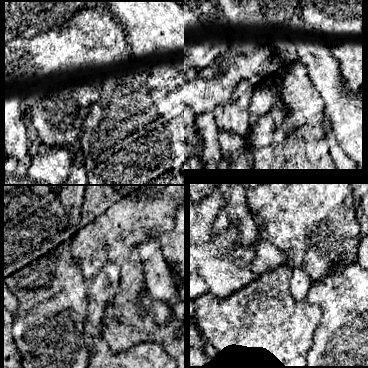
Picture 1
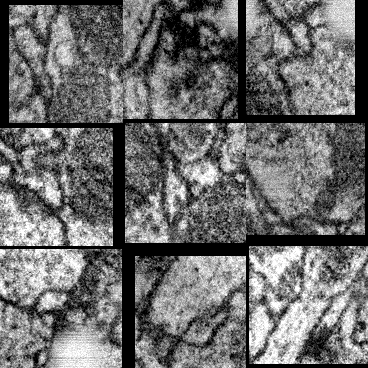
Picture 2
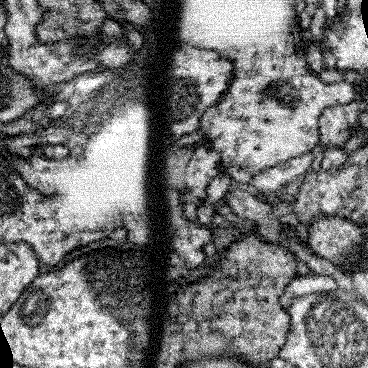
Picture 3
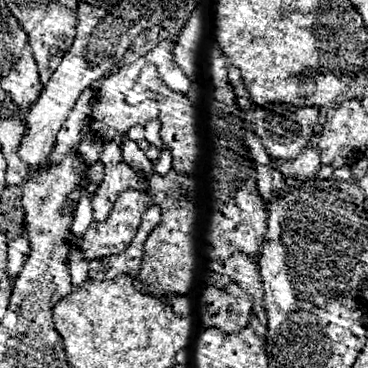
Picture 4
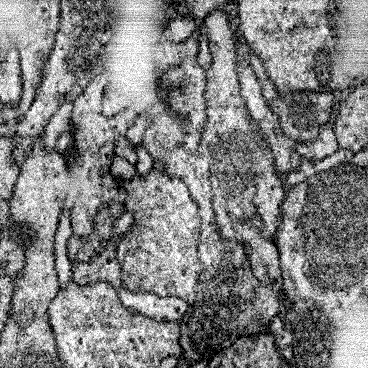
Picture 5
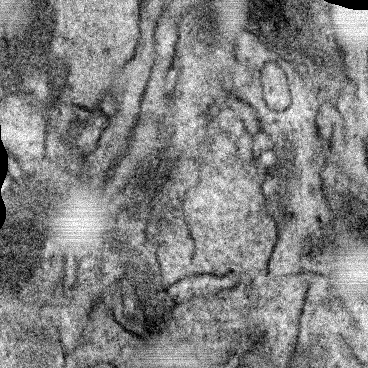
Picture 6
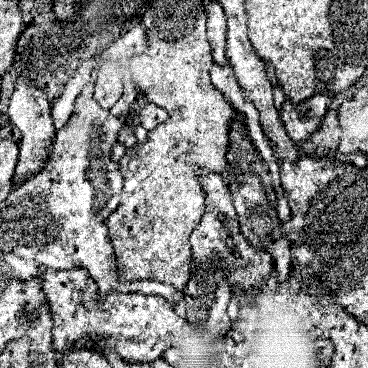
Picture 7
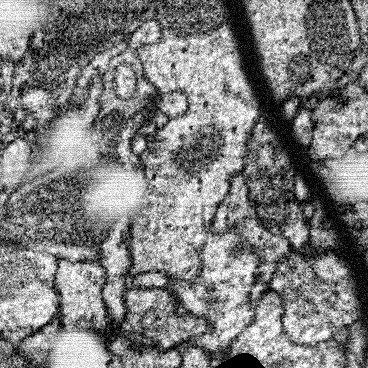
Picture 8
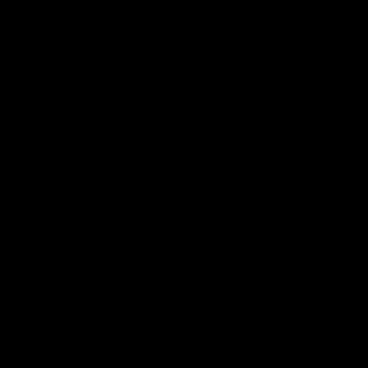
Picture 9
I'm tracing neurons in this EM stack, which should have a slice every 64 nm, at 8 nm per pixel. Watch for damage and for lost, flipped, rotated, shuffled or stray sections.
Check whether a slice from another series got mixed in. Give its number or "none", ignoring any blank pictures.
3

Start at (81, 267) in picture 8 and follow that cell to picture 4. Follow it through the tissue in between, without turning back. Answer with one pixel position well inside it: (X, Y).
(114, 335)

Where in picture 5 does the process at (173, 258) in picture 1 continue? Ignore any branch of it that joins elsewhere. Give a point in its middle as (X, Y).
(160, 255)

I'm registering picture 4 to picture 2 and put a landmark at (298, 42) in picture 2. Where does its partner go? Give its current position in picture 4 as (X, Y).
(80, 297)

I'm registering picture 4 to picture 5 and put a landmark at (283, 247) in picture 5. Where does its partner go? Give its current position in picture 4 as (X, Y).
(265, 257)

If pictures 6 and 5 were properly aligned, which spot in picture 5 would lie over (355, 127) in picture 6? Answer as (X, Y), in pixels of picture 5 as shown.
(34, 134)

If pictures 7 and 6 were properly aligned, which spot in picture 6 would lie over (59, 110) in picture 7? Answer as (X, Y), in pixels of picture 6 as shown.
(325, 115)

